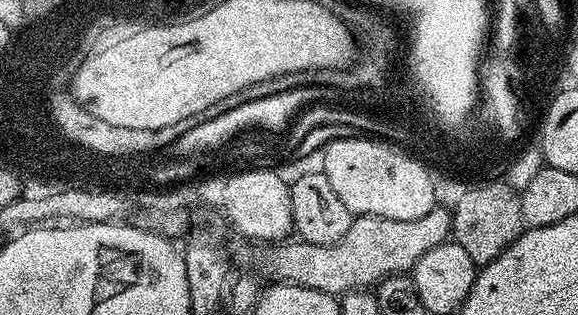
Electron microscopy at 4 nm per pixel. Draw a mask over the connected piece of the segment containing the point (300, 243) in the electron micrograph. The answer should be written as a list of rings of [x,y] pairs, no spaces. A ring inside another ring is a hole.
[[[438,206],[431,210],[431,214],[423,214],[423,218],[411,218],[410,220],[400,220],[399,218],[379,218],[378,216],[354,216],[351,222],[351,230],[347,230],[347,234],[343,234],[343,238],[339,238],[339,242],[331,242],[330,244],[312,244],[300,238],[290,239],[288,242],[271,242],[265,247],[258,246],[253,242],[237,242],[241,244],[232,245],[231,260],[234,265],[242,264],[242,269],[253,270],[249,268],[261,268],[262,272],[271,282],[280,282],[283,284],[298,284],[299,286],[307,286],[311,290],[323,290],[327,294],[340,297],[346,292],[355,292],[358,290],[369,290],[374,286],[386,280],[389,276],[399,276],[408,273],[415,266],[415,262],[419,262],[419,258],[423,258],[423,254],[427,254],[427,250],[431,250],[435,246],[446,243],[450,239],[453,230],[453,218],[448,207]]]

